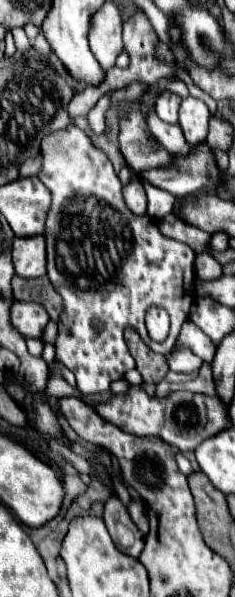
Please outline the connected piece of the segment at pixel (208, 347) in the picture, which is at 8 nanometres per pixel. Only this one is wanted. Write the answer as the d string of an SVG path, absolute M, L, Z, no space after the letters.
M185 321L185 325L181 327L181 333L177 337L175 349L189 349L193 351L197 357L201 357L203 361L211 363L215 357L215 345L213 341L209 341L209 337L205 337L205 333L201 333L201 329L197 329L197 325L193 325L191 321Z

